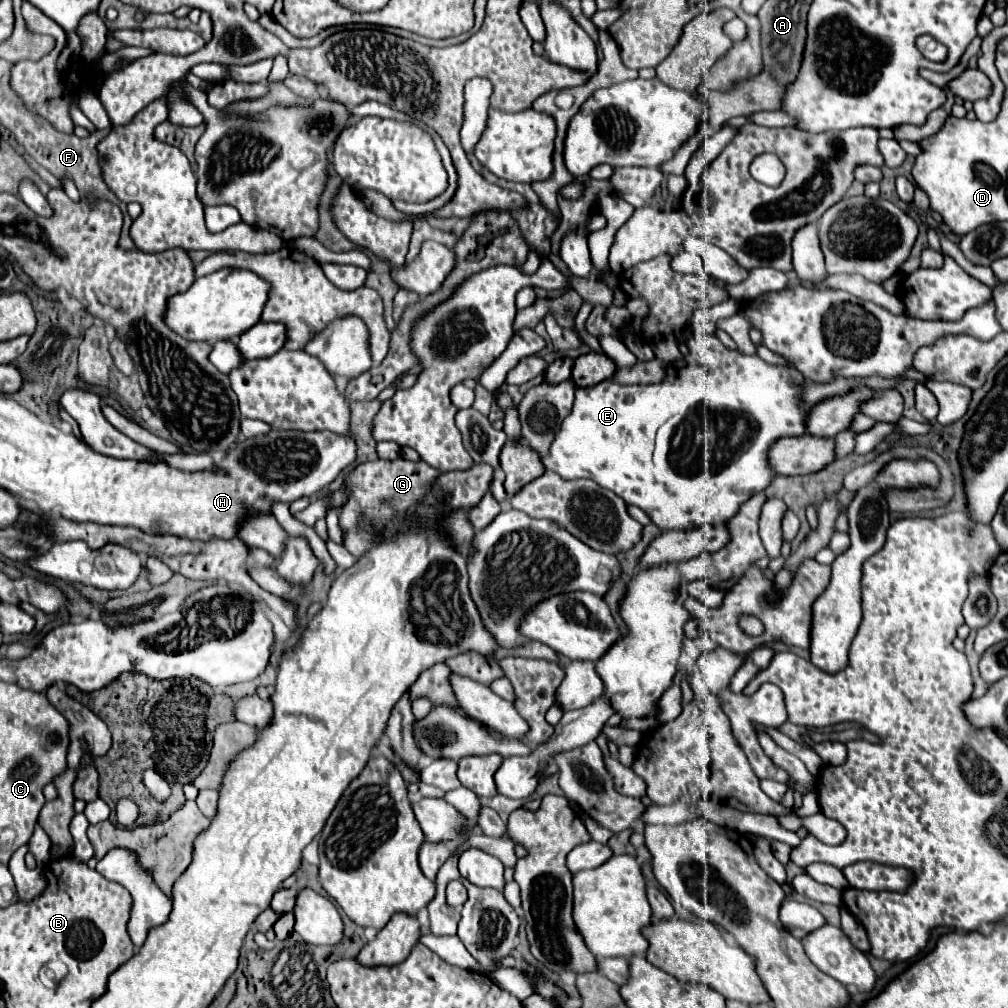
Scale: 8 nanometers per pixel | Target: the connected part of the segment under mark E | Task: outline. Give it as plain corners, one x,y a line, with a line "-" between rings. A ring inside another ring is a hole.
698,335
694,339
688,341
688,349
690,353
684,357
684,361
676,367
674,365
668,365
666,371
668,371
668,377
660,383
660,385
620,385
616,383
614,379
606,379
604,383
598,383
596,387
586,387
586,389
578,389
576,391
576,399
574,399
574,407
572,407
572,413
564,419
562,427
560,427
560,433
556,435
552,447
550,447
550,455
542,461
546,469
558,473
560,477
564,479
592,479
596,481
600,487
606,487
610,491
614,491
616,495
620,495
626,503
632,503
632,505
638,505
640,509
644,509
652,523
660,529
660,531
670,531
670,529
676,529
676,531
690,531
690,529
696,529
696,527
704,527
704,525
716,525
716,523
726,523
730,517
734,517
740,509
740,505
744,501
748,501
754,493
758,491
764,491
770,481
772,481
772,471
766,463
766,451
768,447
780,439
780,437
798,437
798,435
804,435
806,429
804,429
804,419
806,419
806,413
808,409
802,407
802,403
798,401
798,395
800,395
800,387
804,383
804,375
800,371
796,371
794,367
780,367
780,365
768,365
764,363
760,357
750,357
750,355
742,355
740,351
730,351
726,349
716,337
712,335
-
674,415
682,415
682,425
684,425
684,433
682,433
682,449
671,449
671,439
674,433
662,433
662,451
656,451
656,431

